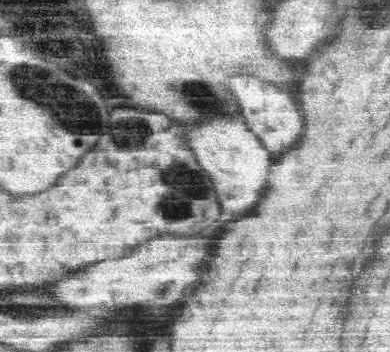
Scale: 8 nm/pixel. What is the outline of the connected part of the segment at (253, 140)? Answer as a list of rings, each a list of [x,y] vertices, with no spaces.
[[[242,118],[208,120],[202,126],[188,132],[190,148],[196,152],[198,160],[202,162],[202,168],[206,168],[206,172],[216,184],[222,210],[244,216],[250,208],[254,208],[260,202],[262,192],[268,184],[268,172],[272,166],[270,150],[266,150],[266,146]]]

